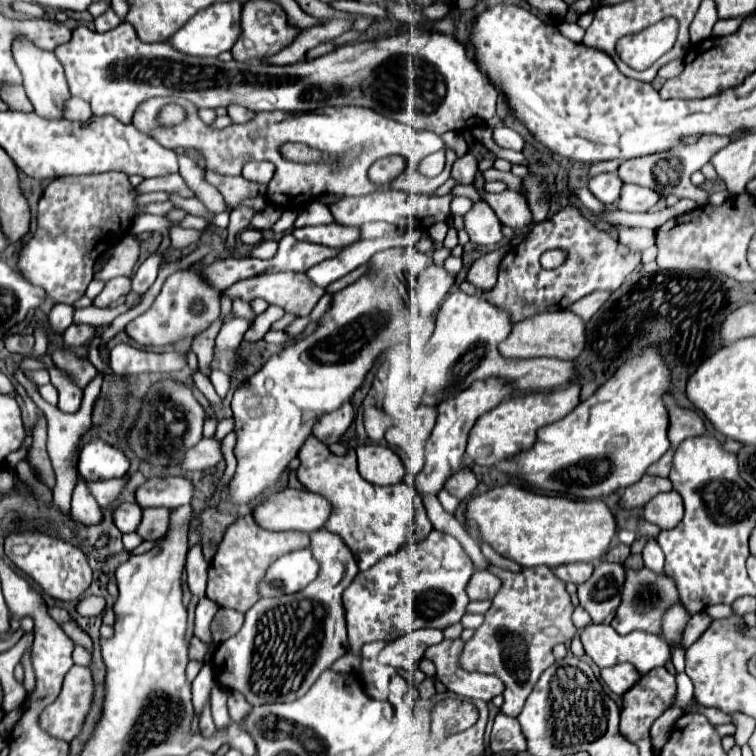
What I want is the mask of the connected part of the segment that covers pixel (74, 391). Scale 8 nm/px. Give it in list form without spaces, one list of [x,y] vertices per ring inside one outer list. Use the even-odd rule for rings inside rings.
[[[51,368],[51,384],[57,388],[59,392],[59,402],[57,408],[61,412],[77,412],[81,406],[81,398],[83,398],[83,390],[71,380],[71,376],[59,368]]]

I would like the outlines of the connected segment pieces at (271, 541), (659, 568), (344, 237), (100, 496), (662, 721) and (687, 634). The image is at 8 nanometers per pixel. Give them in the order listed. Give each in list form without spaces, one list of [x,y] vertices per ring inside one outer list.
[[[247,514],[237,518],[225,532],[219,550],[209,564],[209,580],[207,580],[207,598],[219,604],[221,608],[231,608],[237,612],[249,610],[253,602],[257,602],[257,582],[261,574],[275,562],[281,554],[301,550],[309,546],[309,536],[305,532],[269,532],[255,524],[255,520]]]
[[[649,540],[643,548],[643,562],[645,566],[649,566],[649,570],[653,572],[663,572],[663,550],[657,544],[657,540]]]
[[[325,224],[325,226],[303,226],[295,228],[291,232],[297,240],[313,242],[313,244],[323,244],[331,248],[343,248],[361,238],[361,232],[353,226],[341,226],[341,224]]]
[[[127,476],[115,478],[115,480],[105,480],[105,482],[87,482],[87,484],[89,484],[93,496],[97,498],[99,506],[105,508],[105,506],[109,506],[117,498],[117,494],[121,492],[125,482],[127,482]]]
[[[673,706],[673,708],[665,710],[665,712],[653,722],[653,726],[651,726],[651,742],[653,742],[653,748],[655,748],[657,752],[665,746],[665,742],[667,742],[667,738],[669,738],[669,734],[671,734],[671,728],[673,728],[673,724],[677,722],[677,718],[679,718],[681,714],[683,714],[683,710],[677,708],[677,706]]]
[[[705,612],[691,616],[691,620],[689,620],[689,624],[685,626],[685,632],[683,632],[683,650],[687,650],[693,642],[699,640],[699,636],[707,630],[709,622],[711,622],[711,618]]]

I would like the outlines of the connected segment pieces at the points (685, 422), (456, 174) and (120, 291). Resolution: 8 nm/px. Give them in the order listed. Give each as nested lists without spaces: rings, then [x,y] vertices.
[[[667,404],[667,412],[669,412],[667,436],[673,448],[677,448],[685,438],[705,434],[705,424],[695,410],[681,408],[677,404]]]
[[[467,154],[463,158],[457,158],[455,164],[453,164],[453,170],[451,170],[451,176],[455,180],[459,180],[461,184],[473,184],[473,178],[477,174],[477,160],[473,154]]]
[[[119,276],[119,278],[113,278],[105,284],[103,292],[93,300],[93,304],[97,308],[107,308],[109,304],[113,304],[117,298],[125,296],[131,292],[131,280],[125,278],[125,276]]]

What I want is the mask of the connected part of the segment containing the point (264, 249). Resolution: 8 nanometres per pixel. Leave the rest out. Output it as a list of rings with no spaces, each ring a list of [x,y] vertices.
[[[263,240],[263,242],[257,244],[257,246],[253,248],[253,252],[251,252],[251,256],[255,256],[255,258],[265,258],[265,260],[273,258],[275,254],[277,254],[277,242],[275,242],[275,240]]]

